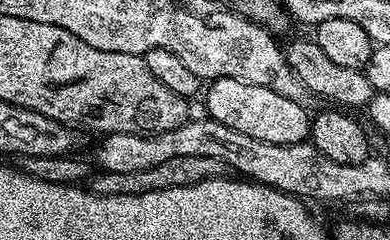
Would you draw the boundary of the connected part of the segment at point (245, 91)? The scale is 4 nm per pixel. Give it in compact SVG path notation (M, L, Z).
M216 78L205 87L205 94L208 117L228 124L228 128L236 128L236 132L244 132L244 136L268 140L268 144L296 144L309 139L312 118L309 113L306 115L307 107L296 100L288 100L288 96L280 96L280 92L272 92L272 88L244 84L244 80Z

